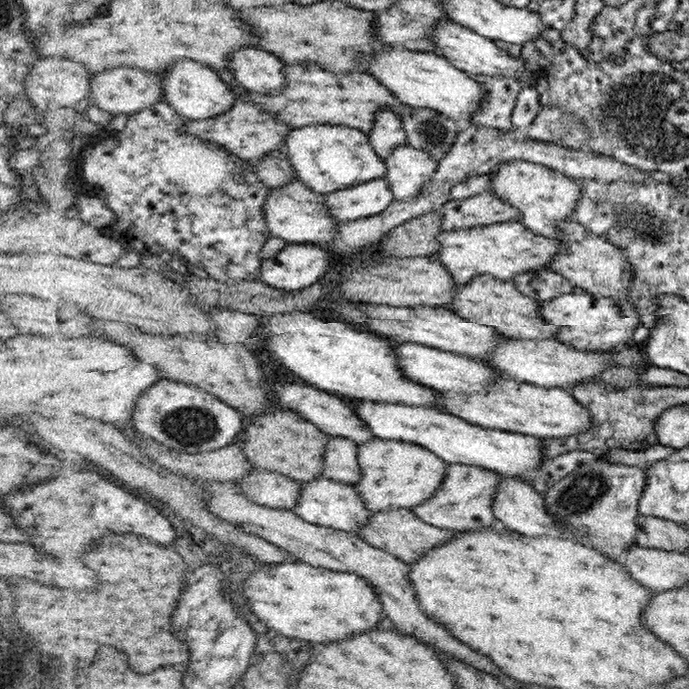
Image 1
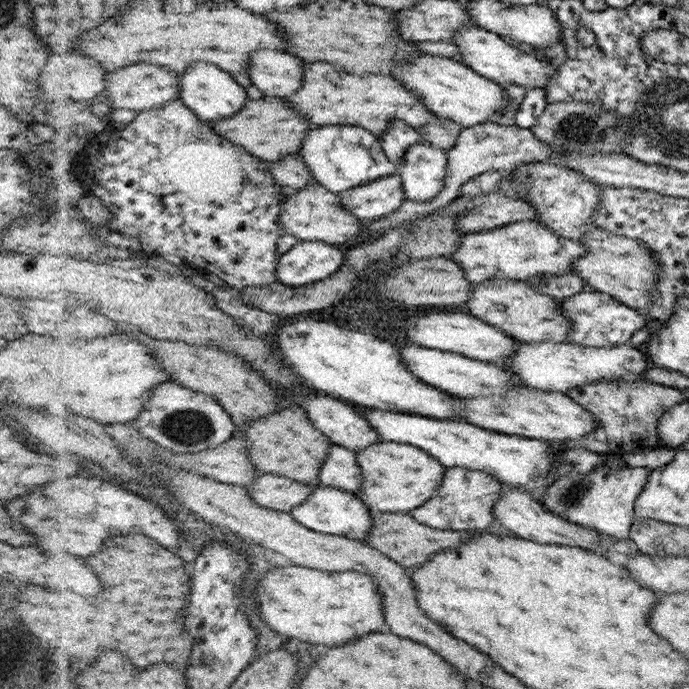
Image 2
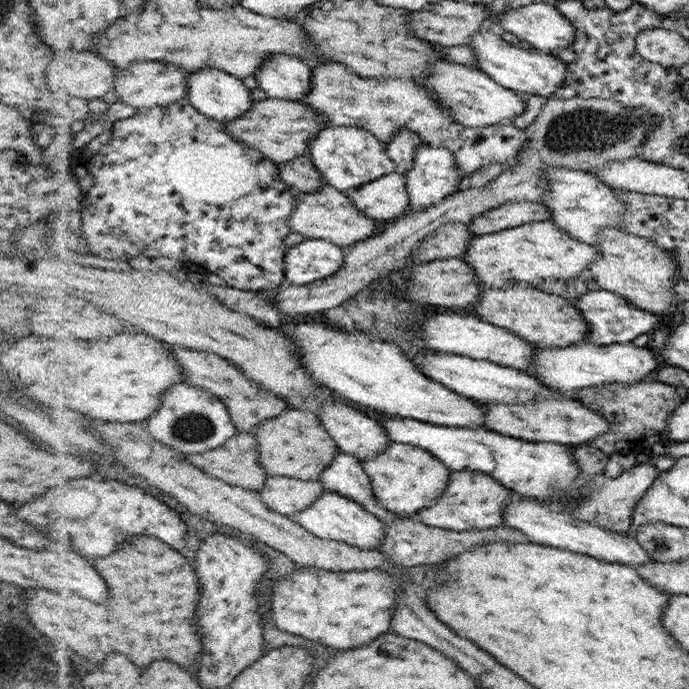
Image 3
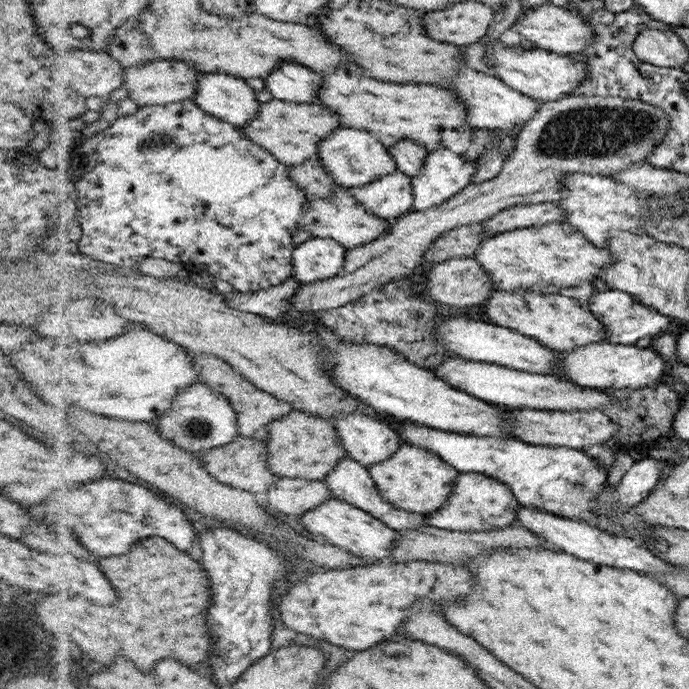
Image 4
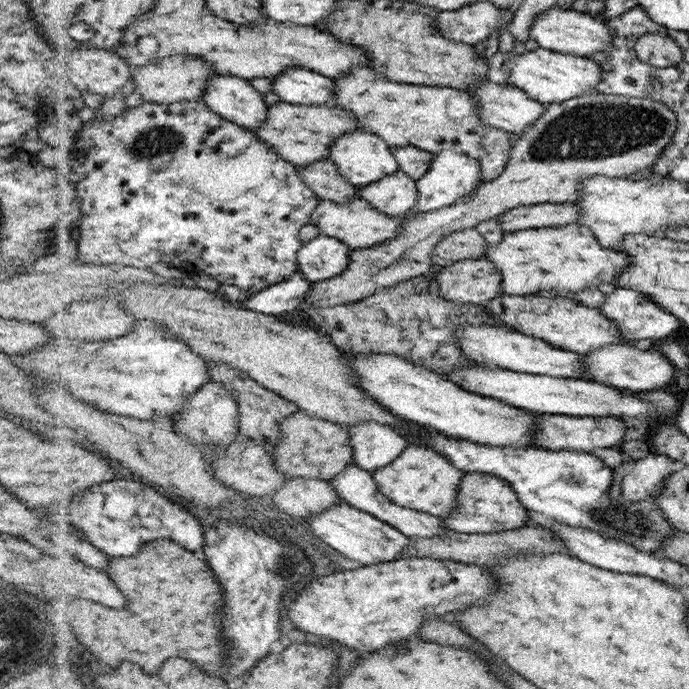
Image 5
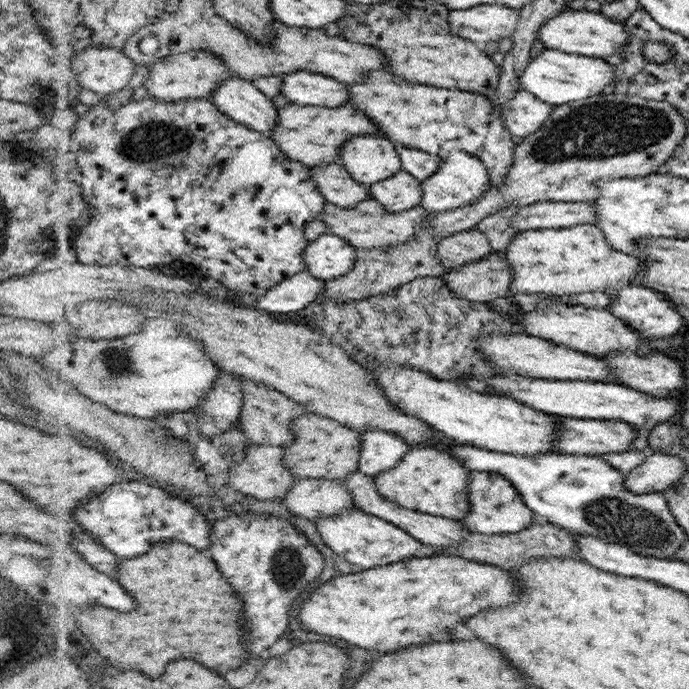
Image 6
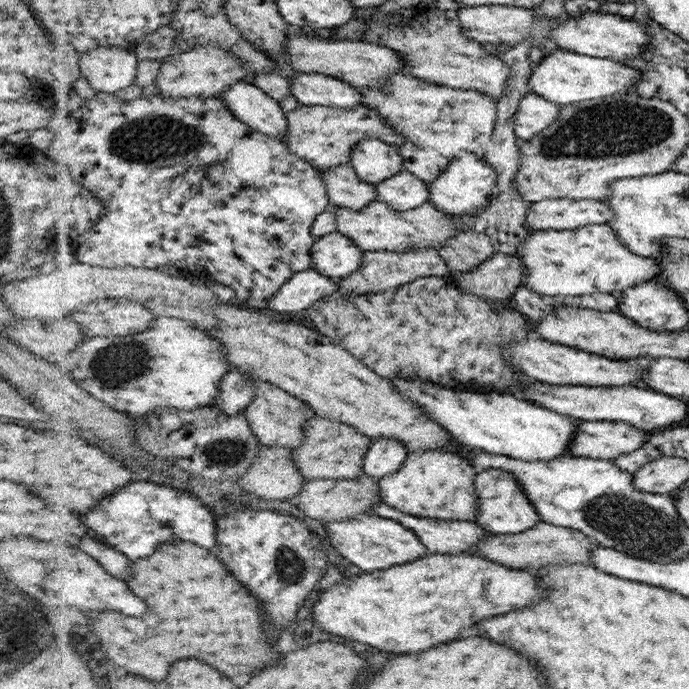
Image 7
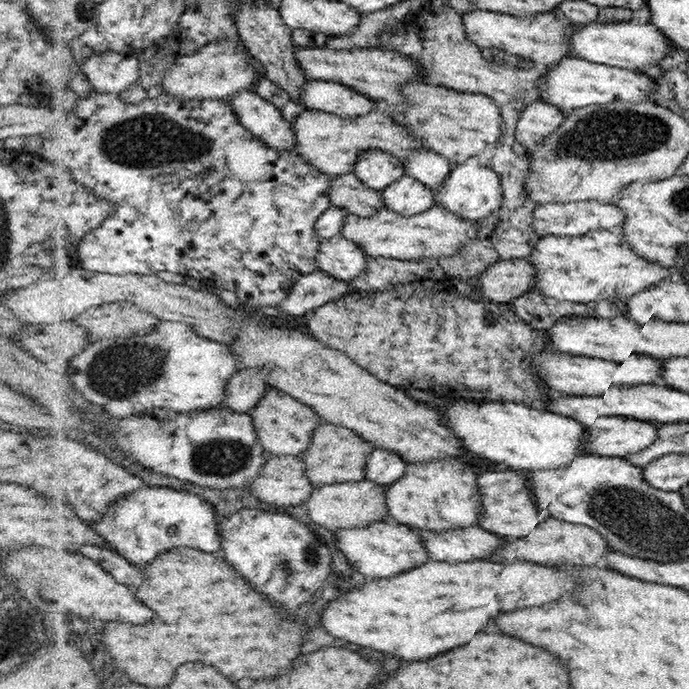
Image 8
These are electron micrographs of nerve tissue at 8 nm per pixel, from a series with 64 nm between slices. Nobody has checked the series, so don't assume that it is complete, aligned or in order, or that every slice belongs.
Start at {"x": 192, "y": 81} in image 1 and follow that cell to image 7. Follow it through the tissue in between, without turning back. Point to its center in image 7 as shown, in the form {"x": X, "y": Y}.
{"x": 249, "y": 103}

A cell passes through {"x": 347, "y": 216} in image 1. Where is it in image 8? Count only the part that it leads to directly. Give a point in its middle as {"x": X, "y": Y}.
{"x": 407, "y": 197}

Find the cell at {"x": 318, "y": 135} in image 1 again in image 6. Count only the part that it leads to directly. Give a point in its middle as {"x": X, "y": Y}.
{"x": 370, "y": 159}

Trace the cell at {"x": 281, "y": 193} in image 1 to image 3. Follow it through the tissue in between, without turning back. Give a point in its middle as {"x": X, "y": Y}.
{"x": 328, "y": 214}

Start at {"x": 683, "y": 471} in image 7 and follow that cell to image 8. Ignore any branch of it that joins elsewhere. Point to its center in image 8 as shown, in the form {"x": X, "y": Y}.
{"x": 672, "y": 472}

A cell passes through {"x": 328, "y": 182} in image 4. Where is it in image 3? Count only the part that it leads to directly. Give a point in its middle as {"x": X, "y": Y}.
{"x": 301, "y": 174}

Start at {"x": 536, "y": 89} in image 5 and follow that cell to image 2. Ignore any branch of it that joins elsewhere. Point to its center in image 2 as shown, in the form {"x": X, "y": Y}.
{"x": 483, "y": 52}

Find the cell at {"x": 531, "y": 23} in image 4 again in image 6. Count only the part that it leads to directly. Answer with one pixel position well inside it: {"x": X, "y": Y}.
{"x": 581, "y": 33}

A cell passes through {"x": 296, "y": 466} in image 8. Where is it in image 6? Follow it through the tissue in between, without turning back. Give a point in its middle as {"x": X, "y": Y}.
{"x": 264, "y": 474}

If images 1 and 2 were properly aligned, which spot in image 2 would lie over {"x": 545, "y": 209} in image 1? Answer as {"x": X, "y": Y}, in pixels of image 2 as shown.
{"x": 551, "y": 208}

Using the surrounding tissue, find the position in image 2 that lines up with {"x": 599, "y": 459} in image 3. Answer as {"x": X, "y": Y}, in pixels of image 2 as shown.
{"x": 599, "y": 459}

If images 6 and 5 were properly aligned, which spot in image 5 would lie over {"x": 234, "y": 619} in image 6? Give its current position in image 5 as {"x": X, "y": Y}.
{"x": 234, "y": 619}

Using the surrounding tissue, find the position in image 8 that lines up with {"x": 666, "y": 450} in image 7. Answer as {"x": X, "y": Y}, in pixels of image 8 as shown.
{"x": 669, "y": 445}

